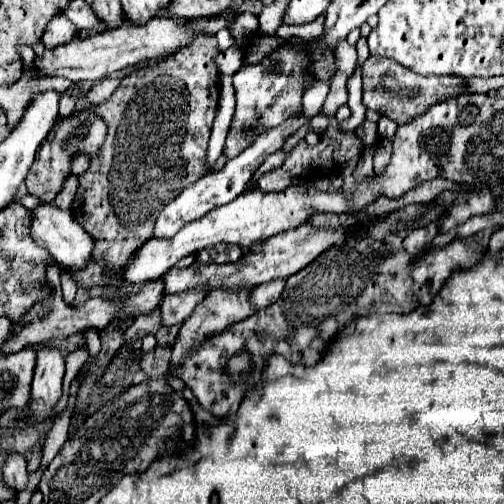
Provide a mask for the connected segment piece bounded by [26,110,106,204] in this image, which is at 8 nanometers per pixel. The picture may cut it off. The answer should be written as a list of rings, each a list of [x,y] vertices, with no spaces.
[[[86,110],[86,112],[80,112],[78,116],[72,116],[72,118],[58,122],[52,128],[52,134],[40,144],[40,150],[36,152],[36,160],[26,176],[28,192],[32,196],[38,196],[42,202],[52,204],[56,194],[60,192],[64,180],[70,176],[72,156],[78,152],[86,152],[90,156],[96,156],[100,144],[104,142],[104,134],[106,134],[106,126],[104,126],[104,122],[100,122],[100,118],[96,118],[94,110]]]

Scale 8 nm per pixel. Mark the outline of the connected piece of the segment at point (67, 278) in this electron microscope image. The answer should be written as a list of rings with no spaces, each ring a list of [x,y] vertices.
[[[62,272],[61,274],[61,288],[64,302],[71,305],[78,288],[68,272]]]

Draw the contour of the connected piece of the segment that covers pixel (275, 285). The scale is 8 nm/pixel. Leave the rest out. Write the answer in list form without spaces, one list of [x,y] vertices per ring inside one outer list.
[[[286,278],[270,280],[270,282],[264,282],[264,284],[256,286],[254,292],[252,292],[252,298],[250,298],[252,306],[256,306],[256,310],[260,310],[260,308],[266,308],[266,306],[274,304],[280,298],[284,286],[286,286]]]

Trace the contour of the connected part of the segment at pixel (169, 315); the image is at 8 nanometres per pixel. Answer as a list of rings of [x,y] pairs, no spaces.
[[[198,288],[198,290],[188,290],[182,294],[172,294],[172,298],[164,300],[162,310],[162,324],[172,326],[172,324],[182,324],[194,310],[194,306],[206,296],[206,288]]]

